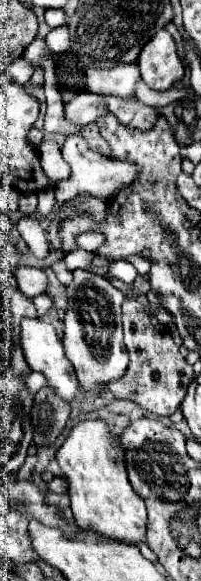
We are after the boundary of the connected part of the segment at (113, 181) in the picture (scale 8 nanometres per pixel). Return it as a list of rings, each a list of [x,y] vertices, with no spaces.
[[[66,137],[66,143],[62,147],[62,157],[64,161],[70,165],[72,173],[70,177],[65,180],[58,182],[55,186],[54,192],[58,202],[54,206],[52,213],[46,217],[46,219],[38,219],[38,213],[34,212],[32,217],[36,218],[41,227],[45,232],[47,232],[48,227],[52,220],[56,218],[59,211],[59,206],[66,200],[73,199],[76,195],[80,193],[90,193],[92,197],[100,197],[100,199],[110,199],[110,195],[114,195],[120,187],[126,187],[128,183],[134,181],[136,173],[138,173],[138,167],[132,165],[132,163],[124,163],[124,161],[112,161],[110,157],[104,157],[100,155],[98,151],[92,151],[86,147],[86,141],[80,139],[80,137]]]

